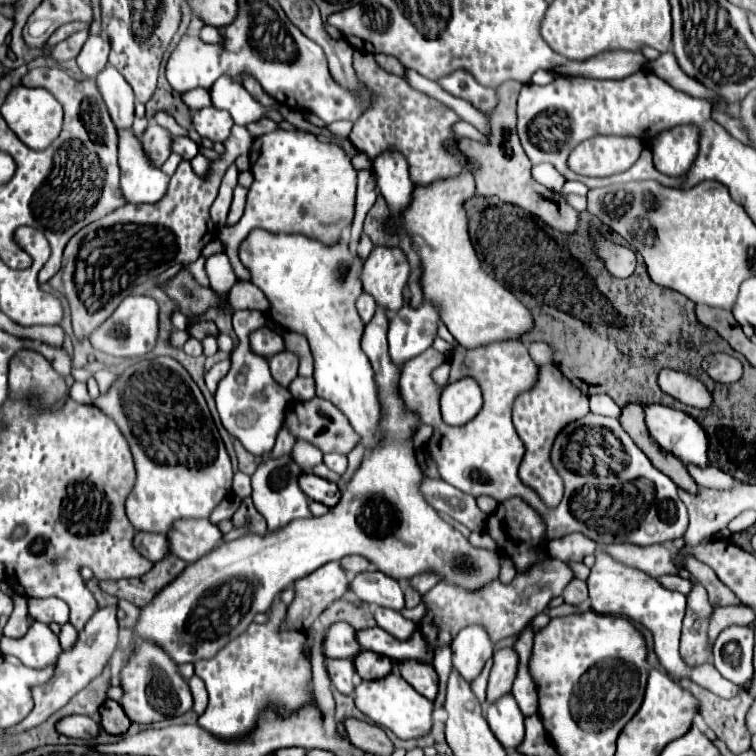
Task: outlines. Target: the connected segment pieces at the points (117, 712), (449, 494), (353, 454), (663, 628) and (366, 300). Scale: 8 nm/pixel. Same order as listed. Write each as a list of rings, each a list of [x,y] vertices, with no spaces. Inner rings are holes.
[[[107,700],[101,706],[101,718],[103,718],[101,720],[103,730],[107,730],[107,734],[113,734],[113,736],[125,734],[129,730],[129,726],[131,726],[131,720],[123,712],[121,704],[115,702],[115,700]]]
[[[429,478],[423,480],[421,492],[425,494],[425,500],[443,514],[449,514],[451,518],[465,524],[469,530],[483,530],[487,516],[477,508],[475,498],[469,494],[461,494],[461,490],[449,486],[447,482],[429,482]]]
[[[359,442],[347,456],[349,456],[349,470],[345,472],[345,480],[349,480],[351,478],[351,474],[353,474],[353,470],[361,464],[361,458],[363,458],[363,454],[365,454],[365,446],[363,446],[363,442]]]
[[[603,550],[595,552],[595,564],[593,564],[591,574],[587,578],[587,586],[589,586],[591,608],[595,612],[629,618],[629,620],[645,626],[653,634],[653,650],[655,650],[661,666],[671,676],[675,676],[677,680],[689,678],[695,684],[711,690],[713,694],[717,694],[721,698],[733,698],[741,690],[737,684],[721,678],[721,674],[717,674],[717,670],[711,662],[691,668],[681,658],[681,654],[679,654],[679,636],[681,636],[681,620],[685,616],[685,596],[683,594],[663,588],[649,574],[645,574],[637,568],[625,566],[623,562],[617,562],[615,558],[609,558],[609,554],[603,552]]]
[[[363,292],[363,294],[361,294],[361,298],[357,300],[357,310],[359,310],[359,314],[361,314],[363,322],[369,322],[369,320],[371,320],[371,316],[375,314],[375,308],[377,308],[375,298],[373,298],[371,294]]]

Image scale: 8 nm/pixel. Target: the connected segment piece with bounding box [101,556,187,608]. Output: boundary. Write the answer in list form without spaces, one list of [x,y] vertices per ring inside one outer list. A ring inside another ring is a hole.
[[[177,556],[165,558],[165,562],[153,564],[153,568],[141,576],[141,578],[131,578],[131,580],[117,580],[117,582],[101,582],[101,588],[117,598],[125,598],[139,608],[147,606],[153,596],[165,588],[169,582],[173,582],[183,570],[185,562],[181,562]]]

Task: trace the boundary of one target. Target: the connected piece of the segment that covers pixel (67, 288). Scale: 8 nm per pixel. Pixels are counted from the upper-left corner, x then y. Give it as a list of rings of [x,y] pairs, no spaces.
[[[234,124],[229,142],[225,144],[225,154],[215,162],[209,180],[195,176],[191,164],[181,160],[169,182],[169,194],[165,194],[161,202],[125,204],[73,236],[63,254],[63,268],[49,284],[67,296],[77,338],[85,338],[97,328],[97,322],[105,322],[137,284],[177,264],[185,268],[199,258],[201,250],[215,238],[215,224],[209,216],[209,208],[217,198],[221,176],[237,156],[249,154],[251,144],[251,132],[245,126]]]

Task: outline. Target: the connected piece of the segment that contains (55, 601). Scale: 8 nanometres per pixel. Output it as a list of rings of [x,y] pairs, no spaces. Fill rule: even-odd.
[[[29,598],[27,604],[29,604],[29,616],[33,620],[50,624],[49,627],[57,636],[61,626],[69,622],[69,606],[59,598],[43,598],[43,600]]]

